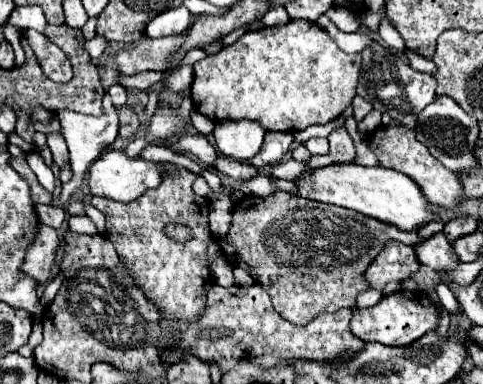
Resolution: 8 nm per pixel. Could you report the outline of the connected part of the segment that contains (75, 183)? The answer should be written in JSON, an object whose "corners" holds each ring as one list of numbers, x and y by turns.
{"corners":[[105,93,102,115,84,115,84,113,76,113,76,111,56,111,56,115,60,119,62,135,68,143,68,149,70,149,70,165,72,165,74,177,62,185,60,198,54,199,51,206,66,207,72,193,80,189,84,175,86,175,88,167,92,165,92,161,96,161,96,157,100,157,100,153,114,143,114,139,118,135,118,111,114,109,108,93]]}

